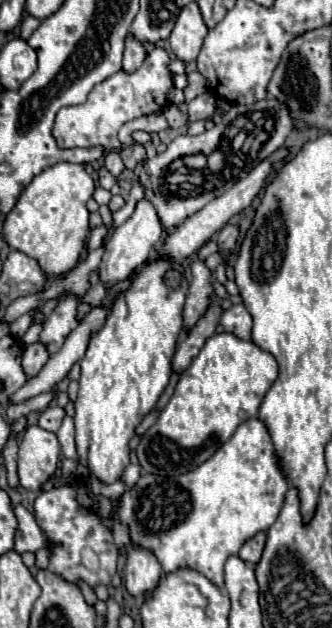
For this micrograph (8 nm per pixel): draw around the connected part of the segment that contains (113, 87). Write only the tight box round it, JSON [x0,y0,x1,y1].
[54,46,174,150]

